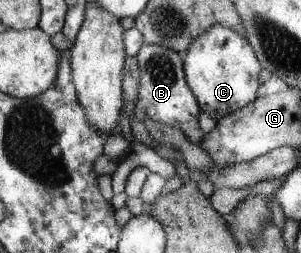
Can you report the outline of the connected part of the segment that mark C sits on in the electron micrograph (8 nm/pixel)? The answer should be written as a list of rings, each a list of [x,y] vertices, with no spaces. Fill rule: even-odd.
[[[224,25],[211,27],[200,35],[183,55],[183,71],[188,71],[187,83],[192,83],[192,91],[200,95],[200,107],[204,107],[204,113],[210,115],[216,123],[258,99],[258,75],[262,68],[248,40]]]

